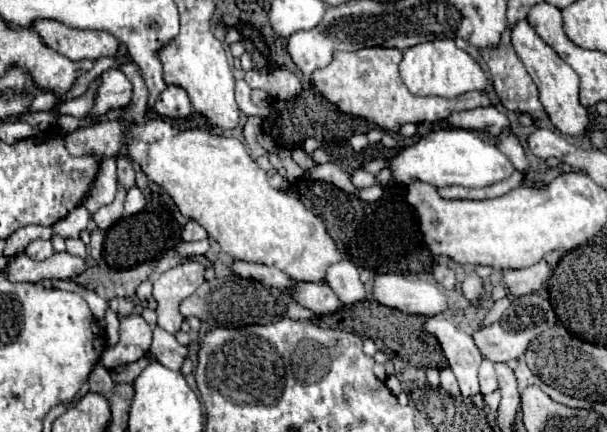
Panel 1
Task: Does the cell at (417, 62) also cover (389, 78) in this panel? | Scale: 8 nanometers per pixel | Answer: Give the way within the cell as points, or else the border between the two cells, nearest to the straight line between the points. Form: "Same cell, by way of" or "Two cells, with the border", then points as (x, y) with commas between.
Two cells, with the border (403, 51), (403, 58), (399, 65), (399, 73), (402, 82), (406, 85), (406, 88), (408, 88), (408, 90), (412, 94), (421, 97)

